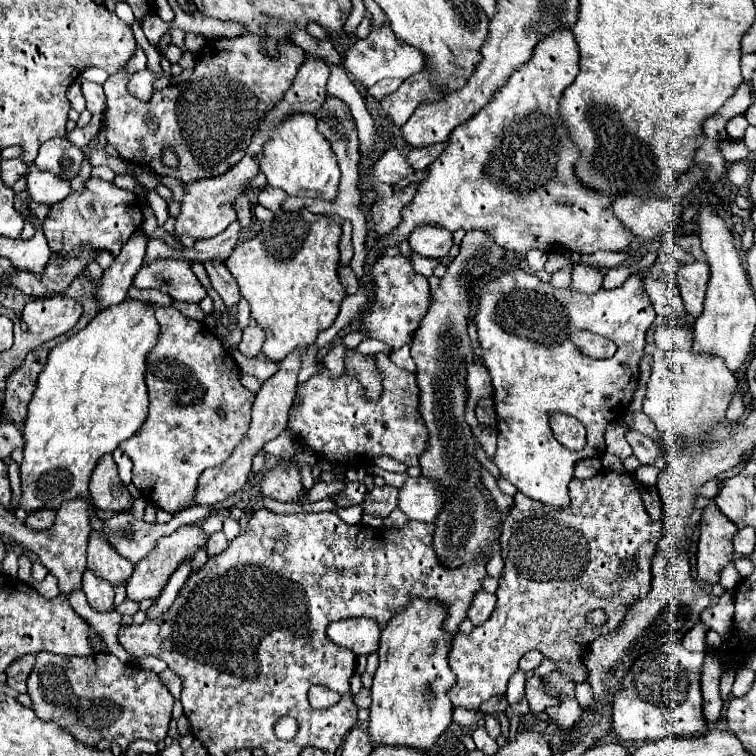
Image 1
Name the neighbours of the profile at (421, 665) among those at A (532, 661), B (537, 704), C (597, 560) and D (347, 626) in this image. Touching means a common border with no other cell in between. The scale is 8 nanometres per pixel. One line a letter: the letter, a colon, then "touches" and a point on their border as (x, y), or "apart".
A: apart
B: apart
C: touches (452, 673)
D: touches (379, 639)

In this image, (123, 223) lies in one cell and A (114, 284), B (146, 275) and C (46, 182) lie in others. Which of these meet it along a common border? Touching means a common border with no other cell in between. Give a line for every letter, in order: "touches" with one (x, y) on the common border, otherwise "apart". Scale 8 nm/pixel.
A: touches (124, 243)
B: apart
C: touches (61, 199)

